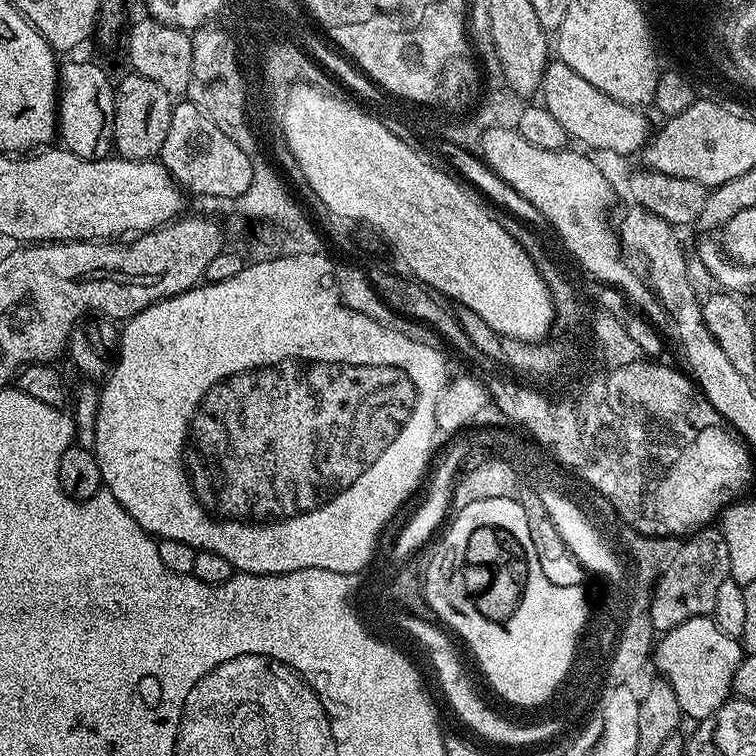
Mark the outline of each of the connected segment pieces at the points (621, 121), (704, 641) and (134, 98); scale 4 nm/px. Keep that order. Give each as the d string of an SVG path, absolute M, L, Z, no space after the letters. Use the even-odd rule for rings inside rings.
M553 59L546 66L544 77L540 83L539 95L544 96L542 107L550 110L554 118L566 130L566 134L585 149L597 148L600 152L613 152L616 156L628 156L631 152L639 153L650 139L648 120L641 109L631 108L628 104L610 98L610 94L602 94L582 74L574 74L566 62Z
M699 616L682 622L682 626L665 632L659 637L654 648L654 666L656 662L656 668L660 671L657 673L667 680L668 685L674 690L674 694L678 694L678 706L681 713L687 719L689 716L692 722L699 722L709 719L712 713L716 712L722 707L725 700L729 699L732 692L732 679L745 655L739 639L722 634L711 616Z
M127 74L115 85L116 101L114 102L114 138L112 146L115 155L121 160L156 160L162 150L162 142L166 142L166 133L170 130L170 118L174 107L173 97L168 95L158 82L150 82L150 78Z

